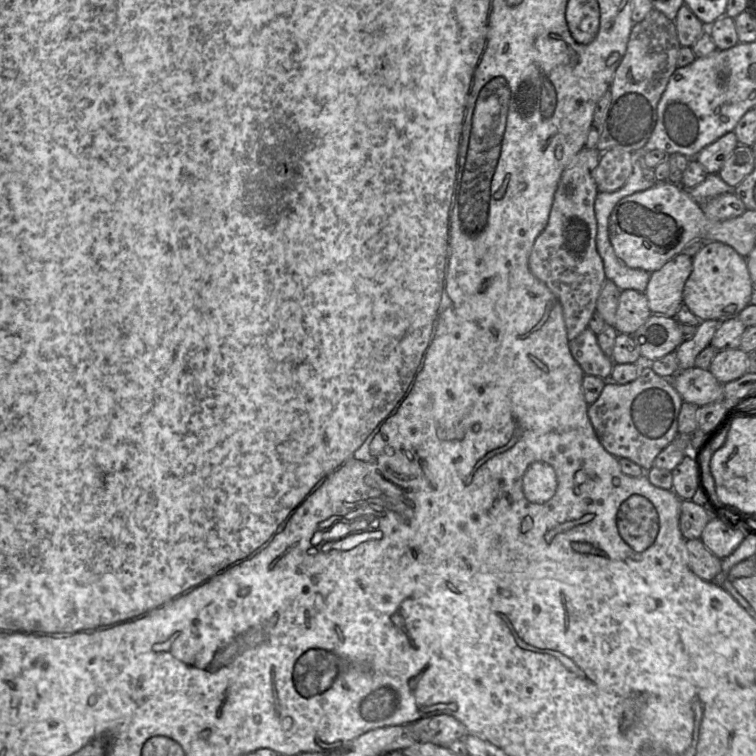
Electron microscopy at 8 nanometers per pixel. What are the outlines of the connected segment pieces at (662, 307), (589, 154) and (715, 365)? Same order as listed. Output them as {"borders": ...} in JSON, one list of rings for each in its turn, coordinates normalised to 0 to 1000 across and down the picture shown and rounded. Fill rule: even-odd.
{"borders":[[[[899,335],[861,361],[853,390],[861,415],[893,419],[903,403],[903,384],[915,360],[915,340]]],[[[772,196],[743,229],[734,253],[724,296],[709,315],[698,343],[702,361],[730,386],[739,398],[753,451],[762,447],[776,433],[788,411],[788,401],[802,365],[790,325],[790,292],[786,269],[792,254],[787,239],[787,224],[798,201]]],[[[980,460],[950,463],[938,489],[955,508],[974,503],[989,492],[989,467]]]]}

